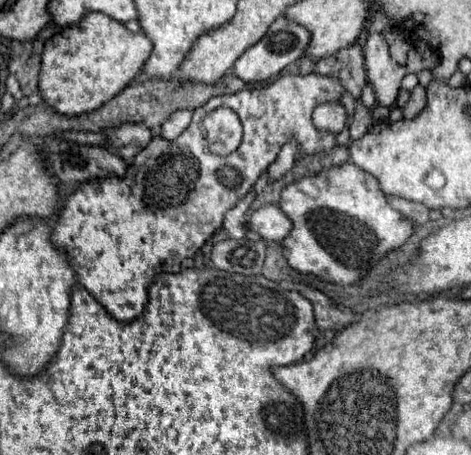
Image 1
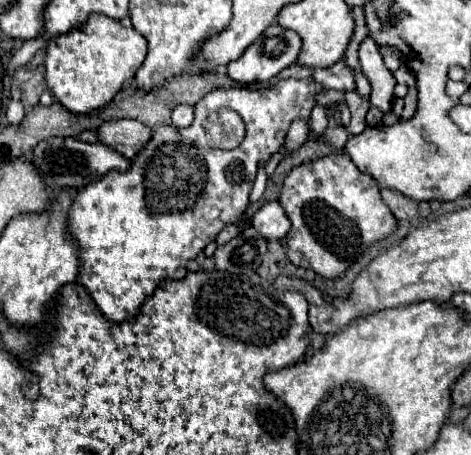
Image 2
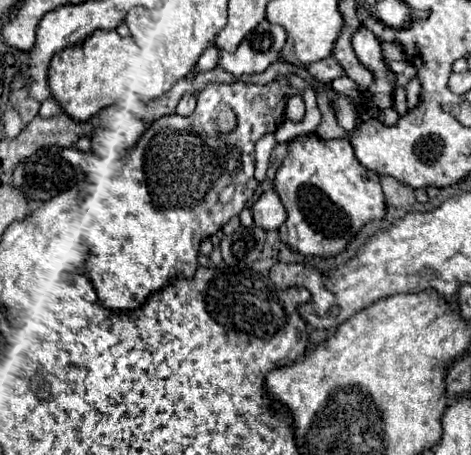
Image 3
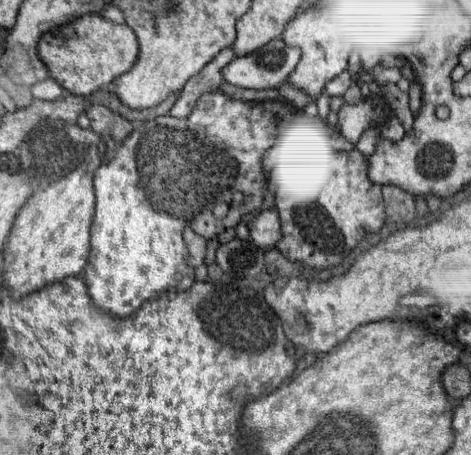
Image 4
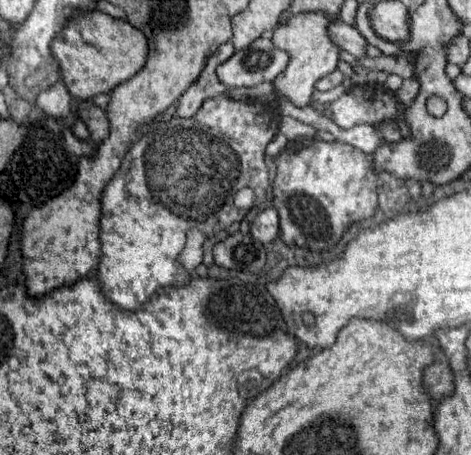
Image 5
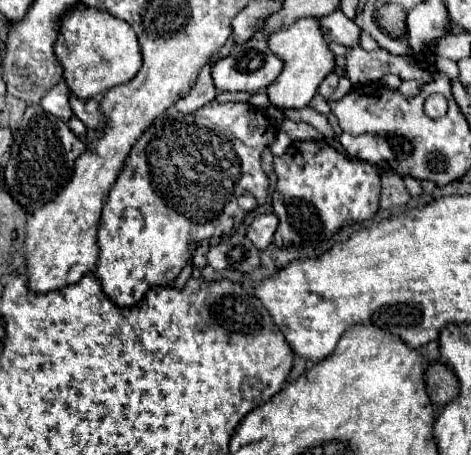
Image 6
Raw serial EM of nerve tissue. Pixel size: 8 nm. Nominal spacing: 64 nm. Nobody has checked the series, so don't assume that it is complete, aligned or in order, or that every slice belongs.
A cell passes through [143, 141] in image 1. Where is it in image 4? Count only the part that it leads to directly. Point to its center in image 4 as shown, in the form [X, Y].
[103, 120]

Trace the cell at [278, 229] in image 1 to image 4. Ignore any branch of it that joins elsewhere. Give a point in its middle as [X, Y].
[266, 232]

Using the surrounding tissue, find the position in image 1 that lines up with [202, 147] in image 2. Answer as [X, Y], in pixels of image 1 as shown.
[198, 152]

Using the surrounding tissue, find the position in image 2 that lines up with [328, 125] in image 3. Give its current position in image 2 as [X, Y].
[332, 138]

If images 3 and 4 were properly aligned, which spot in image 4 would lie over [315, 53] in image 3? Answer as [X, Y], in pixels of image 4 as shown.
[331, 68]

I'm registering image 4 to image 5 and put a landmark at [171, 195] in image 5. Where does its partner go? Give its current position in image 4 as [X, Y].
[162, 189]

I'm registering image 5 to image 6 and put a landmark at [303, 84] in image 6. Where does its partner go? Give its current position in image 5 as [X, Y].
[302, 83]

